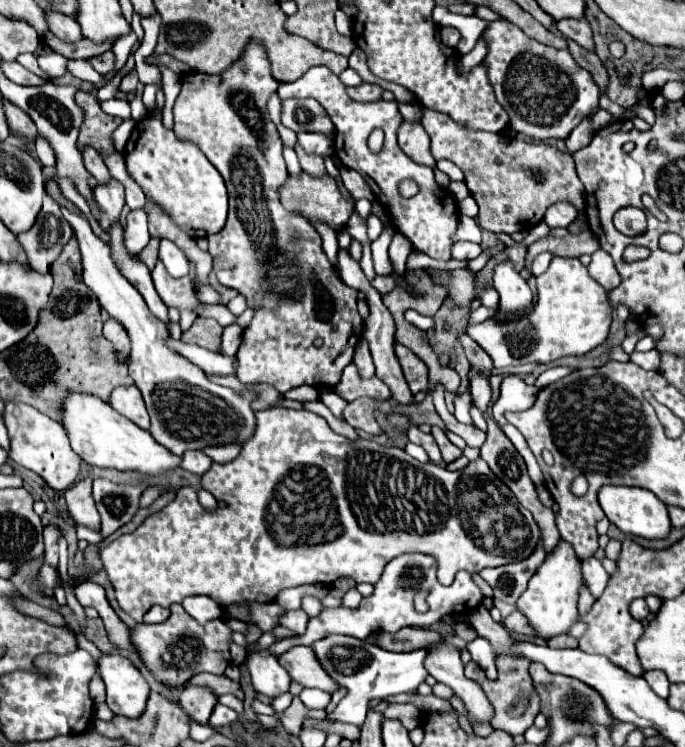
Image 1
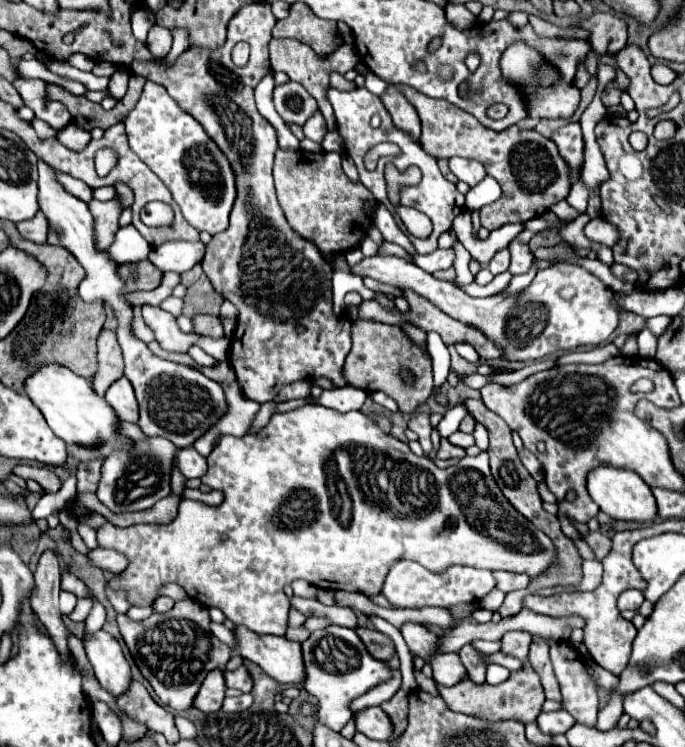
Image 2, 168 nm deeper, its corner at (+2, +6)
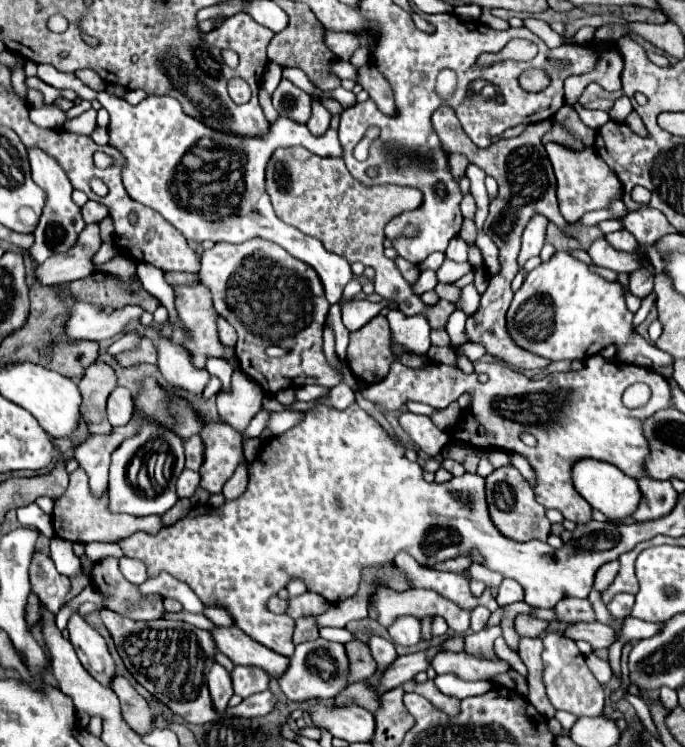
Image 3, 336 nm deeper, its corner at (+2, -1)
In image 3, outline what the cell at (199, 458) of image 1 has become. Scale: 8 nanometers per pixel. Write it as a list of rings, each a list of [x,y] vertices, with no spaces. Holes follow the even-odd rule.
[[[185,468],[185,470],[181,472],[179,480],[177,480],[177,496],[179,496],[179,498],[189,498],[189,496],[193,496],[195,488],[199,486],[199,482],[201,482],[199,472]]]

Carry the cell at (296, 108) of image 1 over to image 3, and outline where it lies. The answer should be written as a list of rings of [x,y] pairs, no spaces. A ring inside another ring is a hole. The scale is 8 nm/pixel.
[[[281,80],[273,92],[273,106],[281,116],[287,116],[299,124],[305,124],[311,116],[311,96],[289,80]]]

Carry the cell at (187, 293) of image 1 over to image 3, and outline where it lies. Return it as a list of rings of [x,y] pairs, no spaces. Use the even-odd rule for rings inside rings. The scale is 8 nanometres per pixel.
[[[65,298],[65,302],[73,308],[71,318],[67,322],[67,336],[73,340],[105,340],[113,338],[123,332],[123,328],[139,320],[145,312],[141,306],[125,306],[119,310],[113,310],[107,314],[105,310],[99,310],[89,304],[73,304],[71,298]]]

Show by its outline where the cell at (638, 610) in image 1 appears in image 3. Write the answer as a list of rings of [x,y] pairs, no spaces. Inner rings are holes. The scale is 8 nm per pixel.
[[[617,594],[617,596],[609,602],[607,608],[609,608],[609,612],[611,612],[615,618],[623,620],[625,616],[631,614],[633,604],[635,604],[635,596],[633,596],[633,594]]]

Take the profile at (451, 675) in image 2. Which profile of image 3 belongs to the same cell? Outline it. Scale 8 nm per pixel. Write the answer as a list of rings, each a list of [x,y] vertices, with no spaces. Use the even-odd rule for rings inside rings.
[[[439,652],[431,666],[437,674],[455,674],[461,680],[491,680],[495,674],[503,674],[509,670],[509,664],[505,660],[483,660],[477,656],[471,656],[467,652]]]

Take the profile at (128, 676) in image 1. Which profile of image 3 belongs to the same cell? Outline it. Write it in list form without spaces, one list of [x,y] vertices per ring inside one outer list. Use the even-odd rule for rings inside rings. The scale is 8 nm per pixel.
[[[79,614],[71,616],[69,624],[69,640],[83,664],[83,668],[103,686],[111,686],[111,680],[117,674],[115,660],[109,654],[109,648],[103,640],[103,636],[93,630]]]

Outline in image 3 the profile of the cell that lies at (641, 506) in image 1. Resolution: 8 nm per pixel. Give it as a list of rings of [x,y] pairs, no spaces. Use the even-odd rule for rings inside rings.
[[[585,458],[585,460],[579,460],[575,466],[573,466],[573,484],[577,488],[577,492],[599,512],[603,512],[609,520],[613,522],[623,522],[627,520],[637,508],[639,508],[639,502],[641,502],[641,490],[639,490],[639,484],[623,474],[619,468],[607,464],[607,462],[599,462],[599,460],[593,460],[593,458]]]

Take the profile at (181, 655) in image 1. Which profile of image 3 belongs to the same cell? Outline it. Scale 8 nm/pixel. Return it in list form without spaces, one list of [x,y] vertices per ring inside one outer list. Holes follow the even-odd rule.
[[[101,610],[101,620],[111,632],[117,652],[135,680],[161,700],[173,714],[189,724],[205,724],[221,714],[211,708],[207,690],[207,672],[215,664],[217,644],[207,630],[199,630],[181,620],[149,620],[139,622],[111,610]]]

